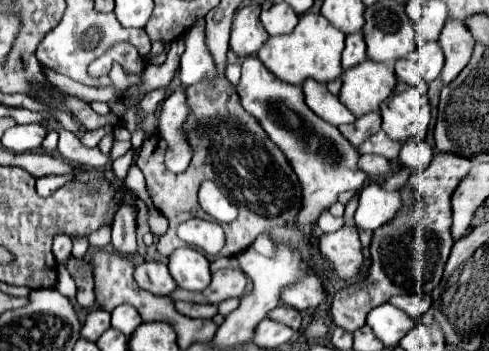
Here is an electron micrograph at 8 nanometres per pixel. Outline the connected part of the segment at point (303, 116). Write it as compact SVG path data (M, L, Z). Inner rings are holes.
M247 56L241 64L241 82L237 86L241 96L241 104L247 112L261 112L261 126L269 134L269 138L283 150L291 168L295 170L301 186L303 186L303 210L301 210L301 224L309 224L309 232L323 208L329 208L337 202L337 194L345 190L361 190L367 176L357 168L359 152L341 136L335 126L329 126L319 116L313 116L309 108L305 108L301 86L287 84L273 74L259 62L257 56ZM311 136L317 136L323 144L315 150L309 148Z

